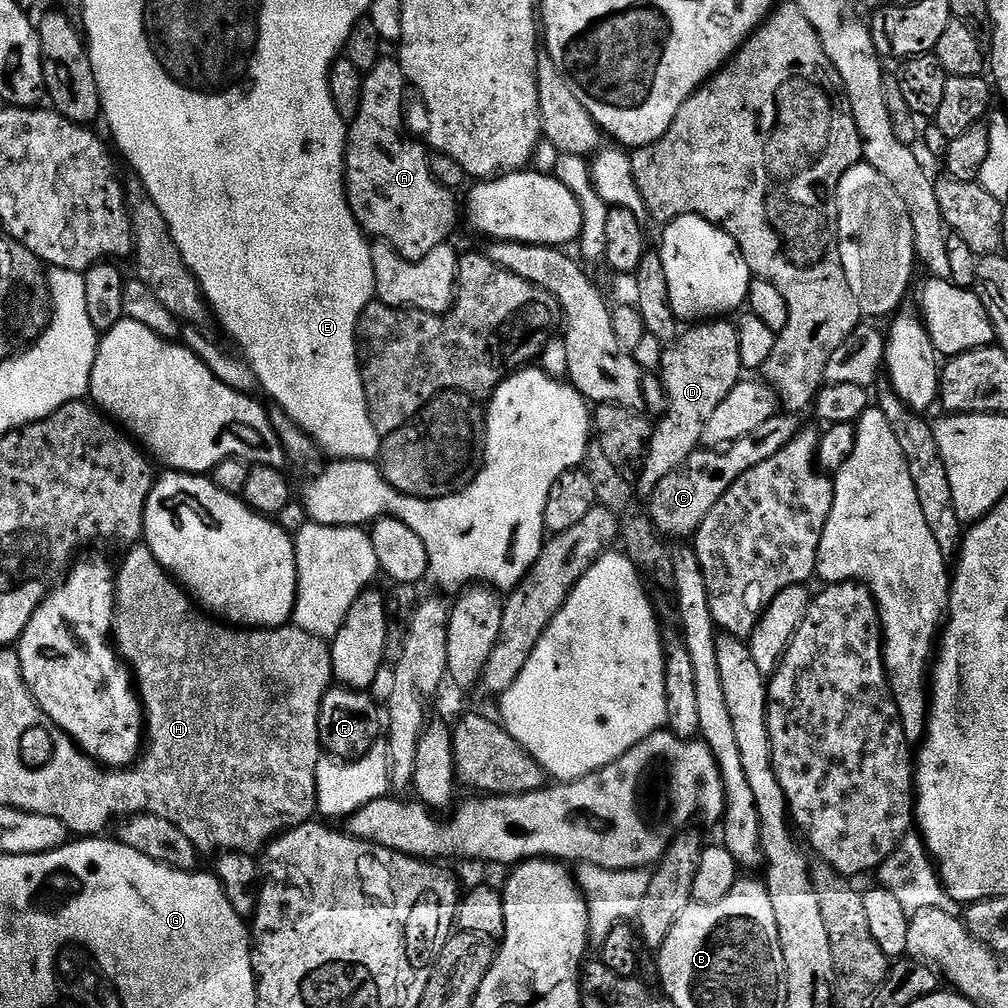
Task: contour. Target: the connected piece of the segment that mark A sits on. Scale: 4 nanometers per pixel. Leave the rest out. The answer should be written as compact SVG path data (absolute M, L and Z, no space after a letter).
M381 58L370 71L364 73L362 106L350 121L348 146L344 149L344 194L365 234L390 244L408 260L421 260L430 254L430 250L445 243L449 239L448 235L455 230L456 200L452 197L455 195L439 184L434 174L430 174L429 149L404 133L404 91L409 91L409 88L399 59Z

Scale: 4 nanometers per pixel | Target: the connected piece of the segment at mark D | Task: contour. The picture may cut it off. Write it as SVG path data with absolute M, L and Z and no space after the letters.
M713 318L685 327L665 347L658 379L664 383L662 391L666 397L666 407L655 421L652 439L648 441L648 451L644 453L639 469L640 488L644 494L651 494L658 482L670 474L670 470L674 470L689 454L701 447L702 430L710 414L722 406L722 398L726 398L726 394L730 394L730 390L740 383L742 369L735 323L728 318Z

